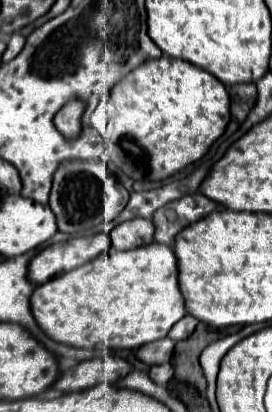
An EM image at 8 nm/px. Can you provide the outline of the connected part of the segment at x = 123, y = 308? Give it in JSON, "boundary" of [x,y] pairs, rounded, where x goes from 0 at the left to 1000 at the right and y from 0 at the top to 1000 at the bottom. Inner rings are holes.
{"boundary":[[[592,590],[452,614],[401,604],[401,614],[386,609],[327,638],[180,677],[129,697],[114,716],[114,760],[180,823],[283,847],[504,847],[599,823],[614,803],[688,765],[651,697],[651,629],[636,604]]]}

